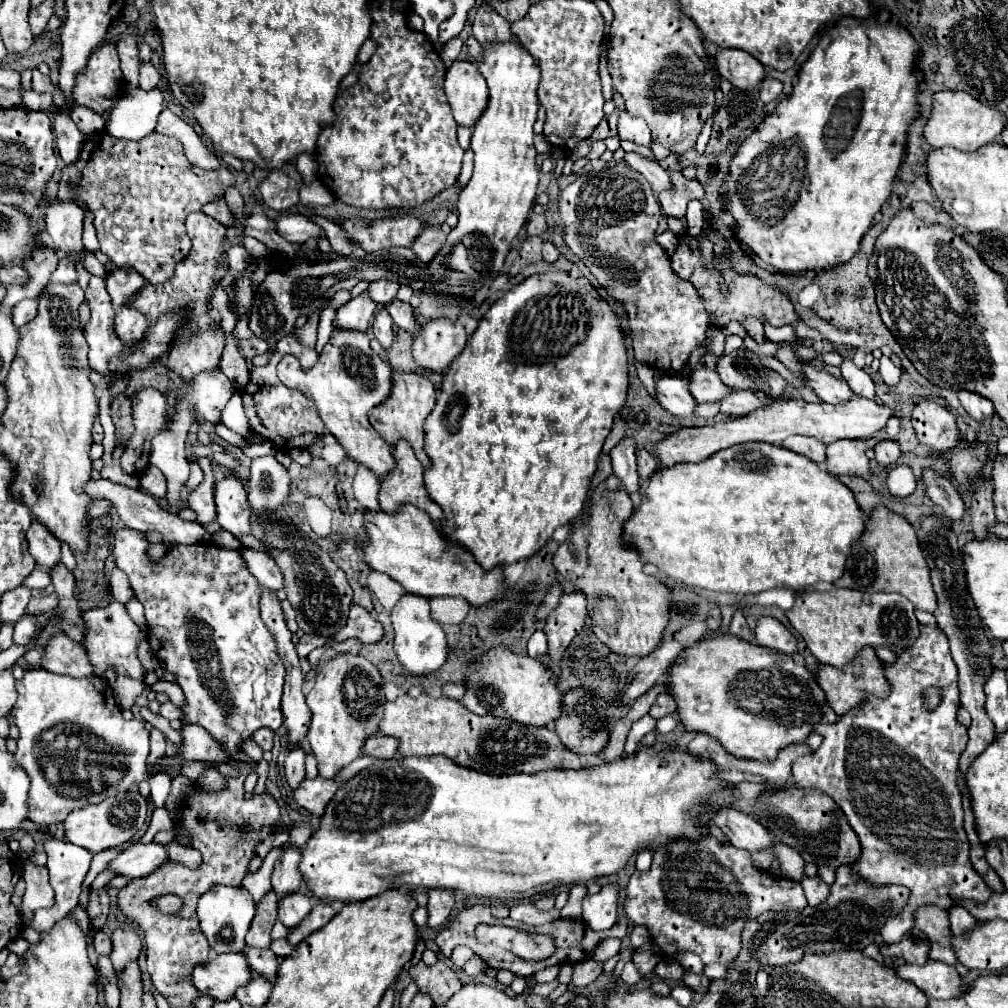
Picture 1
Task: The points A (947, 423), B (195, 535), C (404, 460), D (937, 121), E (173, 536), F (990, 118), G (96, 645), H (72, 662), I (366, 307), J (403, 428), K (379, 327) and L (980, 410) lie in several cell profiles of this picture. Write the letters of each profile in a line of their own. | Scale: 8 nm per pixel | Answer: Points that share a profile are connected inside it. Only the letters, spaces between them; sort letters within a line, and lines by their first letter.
A
B E
C
D F
G
H
I
J
K
L

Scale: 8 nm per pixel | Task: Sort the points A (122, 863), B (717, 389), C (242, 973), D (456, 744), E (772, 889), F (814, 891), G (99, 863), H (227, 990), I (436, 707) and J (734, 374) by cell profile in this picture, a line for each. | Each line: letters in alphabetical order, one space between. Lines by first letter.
A
B
C H
D I
E
F
G
J

